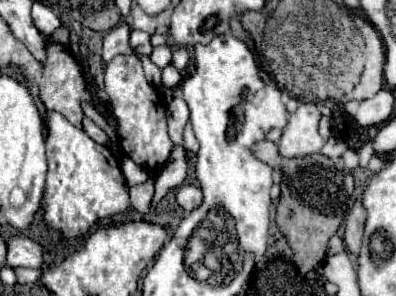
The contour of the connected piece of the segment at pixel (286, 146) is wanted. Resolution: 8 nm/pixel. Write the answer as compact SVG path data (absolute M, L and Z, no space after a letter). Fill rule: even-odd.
M301 103L299 109L291 115L283 135L279 139L279 153L283 157L303 157L319 153L325 145L325 139L319 133L321 111L313 103Z

